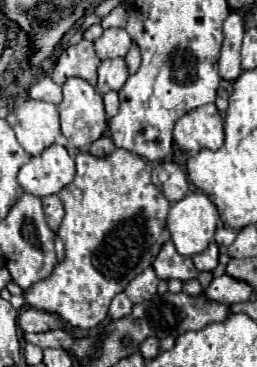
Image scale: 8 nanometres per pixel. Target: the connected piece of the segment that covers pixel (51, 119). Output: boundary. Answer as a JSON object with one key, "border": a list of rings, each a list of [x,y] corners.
{"border":[[[26,100],[16,110],[16,138],[20,146],[30,154],[38,156],[62,136],[60,118],[54,104],[40,100]]]}

